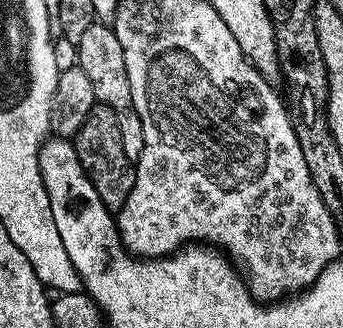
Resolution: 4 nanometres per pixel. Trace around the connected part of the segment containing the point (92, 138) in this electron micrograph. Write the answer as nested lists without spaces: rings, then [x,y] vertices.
[[[99,104],[90,108],[74,139],[78,160],[82,160],[82,168],[86,176],[90,176],[90,184],[94,184],[98,196],[102,196],[102,204],[106,204],[106,208],[113,212],[118,212],[122,204],[126,204],[126,196],[130,196],[130,188],[134,188],[136,179],[136,167],[122,149],[123,143],[122,128],[114,108]]]

